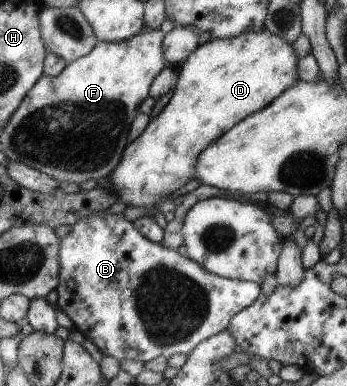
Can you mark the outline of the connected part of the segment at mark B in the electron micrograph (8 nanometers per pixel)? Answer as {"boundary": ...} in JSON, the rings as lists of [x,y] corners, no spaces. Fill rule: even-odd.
{"boundary":[[[106,211],[88,215],[76,222],[72,226],[70,234],[64,236],[61,240],[61,245],[59,246],[59,285],[55,290],[58,293],[56,306],[59,306],[71,318],[74,329],[80,331],[81,336],[84,336],[84,338],[90,339],[103,355],[110,355],[120,362],[126,358],[141,360],[144,363],[159,356],[165,356],[169,359],[180,353],[188,355],[200,342],[228,328],[232,317],[242,309],[249,307],[262,292],[257,282],[239,281],[238,279],[229,279],[212,274],[211,271],[207,271],[195,260],[184,257],[175,250],[164,248],[160,243],[156,244],[148,240],[143,234],[140,234],[139,229],[133,225],[132,221],[129,222],[126,218],[123,218],[123,214],[106,214]]]}

